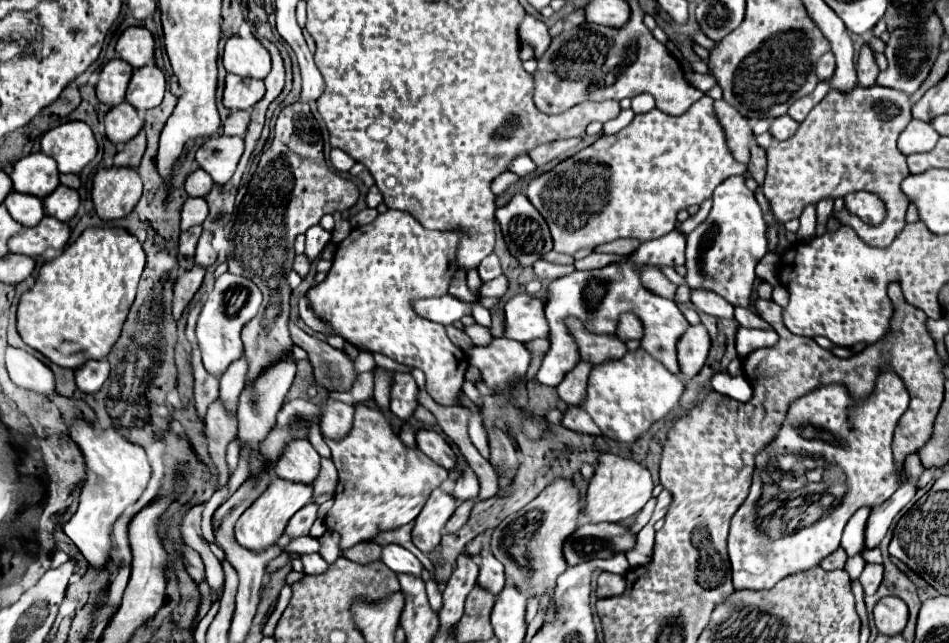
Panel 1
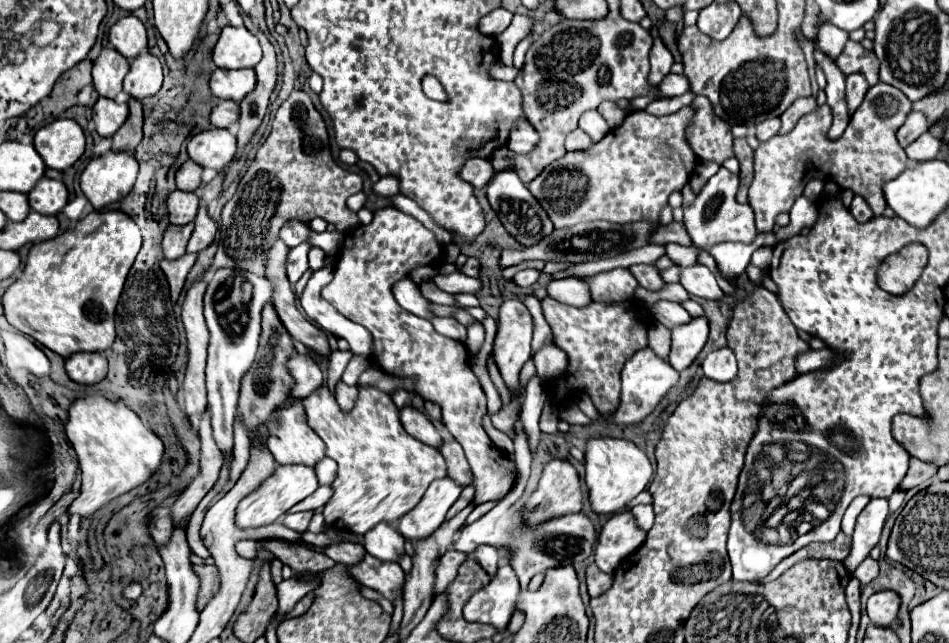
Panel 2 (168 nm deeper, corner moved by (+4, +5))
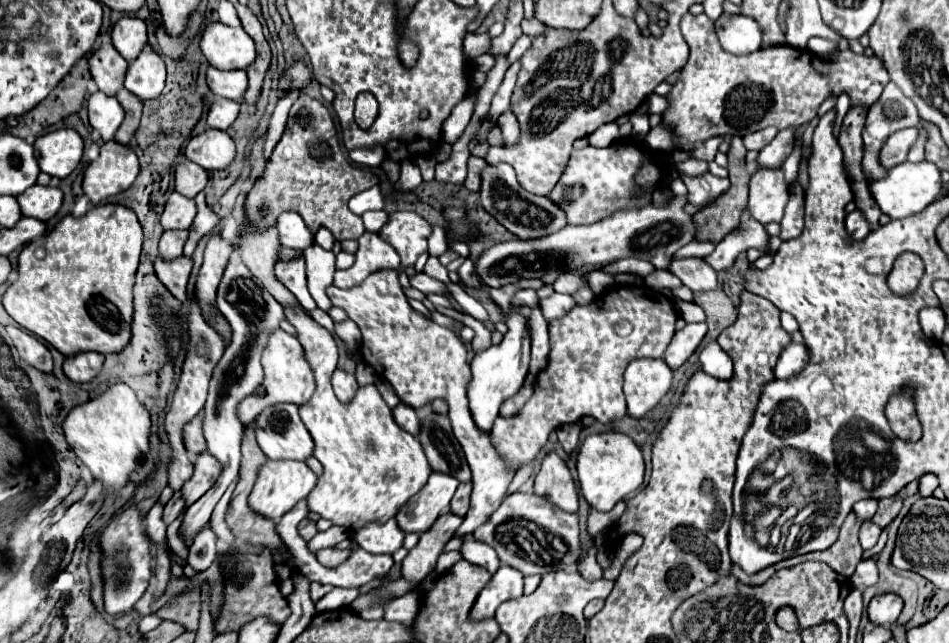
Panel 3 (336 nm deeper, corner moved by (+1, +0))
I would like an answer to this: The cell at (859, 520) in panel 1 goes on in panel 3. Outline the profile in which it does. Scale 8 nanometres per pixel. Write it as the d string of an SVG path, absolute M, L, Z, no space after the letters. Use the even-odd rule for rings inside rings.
M862 499L862 501L854 503L854 515L858 517L858 521L868 521L874 517L876 505L878 505L876 499Z

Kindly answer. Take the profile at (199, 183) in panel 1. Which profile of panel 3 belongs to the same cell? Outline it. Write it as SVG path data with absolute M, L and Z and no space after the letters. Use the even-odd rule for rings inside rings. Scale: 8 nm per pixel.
M184 161L176 167L176 191L184 197L194 199L208 183L208 173L192 163L192 161Z

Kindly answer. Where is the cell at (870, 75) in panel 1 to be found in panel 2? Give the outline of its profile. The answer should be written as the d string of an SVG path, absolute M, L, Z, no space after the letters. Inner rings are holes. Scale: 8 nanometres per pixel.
M851 74L847 76L847 92L845 92L845 100L847 100L847 108L849 108L849 116L855 114L855 110L861 106L865 92L867 92L869 84L861 74Z

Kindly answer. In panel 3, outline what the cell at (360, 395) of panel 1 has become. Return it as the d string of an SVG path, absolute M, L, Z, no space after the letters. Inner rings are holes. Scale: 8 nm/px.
M450 511L438 517L432 529L420 535L418 545L402 561L402 577L406 577L406 581L412 585L420 585L434 571L438 557L442 555L446 543L454 537L460 525L462 525L462 517Z

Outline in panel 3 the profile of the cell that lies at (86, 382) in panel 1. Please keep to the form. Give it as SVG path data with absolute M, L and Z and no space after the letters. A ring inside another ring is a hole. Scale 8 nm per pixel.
M86 351L72 355L64 361L64 375L74 383L88 383L92 381L104 365L104 355Z

